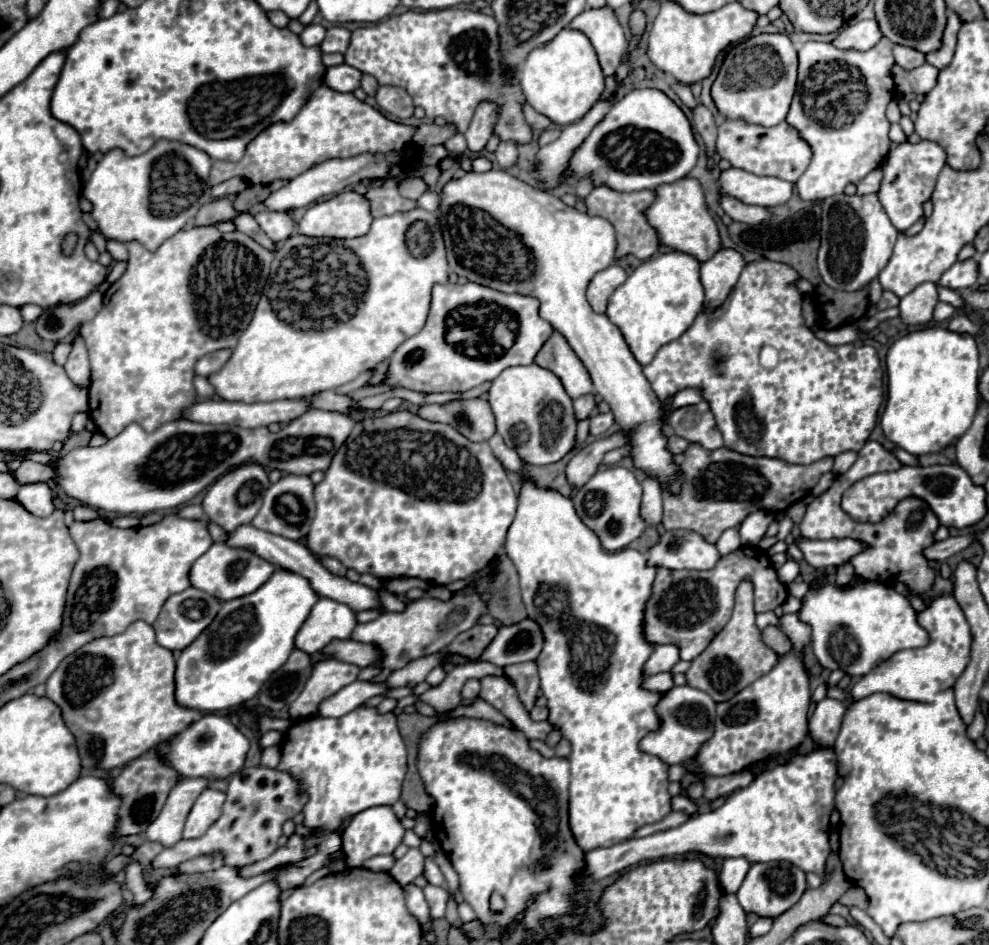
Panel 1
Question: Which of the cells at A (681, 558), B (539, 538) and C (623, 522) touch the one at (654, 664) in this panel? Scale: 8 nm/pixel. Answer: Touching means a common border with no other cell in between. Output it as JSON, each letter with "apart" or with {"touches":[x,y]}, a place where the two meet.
{"A":"apart","B":{"touches":[647,660]},"C":"apart"}

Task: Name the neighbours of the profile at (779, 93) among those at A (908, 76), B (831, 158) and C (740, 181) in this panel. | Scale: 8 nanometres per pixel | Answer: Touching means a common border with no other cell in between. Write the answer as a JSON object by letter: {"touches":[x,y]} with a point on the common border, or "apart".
{"A":"apart","B":{"touches":[796,83]},"C":"apart"}

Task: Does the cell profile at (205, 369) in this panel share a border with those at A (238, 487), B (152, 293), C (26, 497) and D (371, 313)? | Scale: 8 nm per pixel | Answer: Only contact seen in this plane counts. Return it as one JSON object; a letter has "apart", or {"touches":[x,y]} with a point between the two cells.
{"A":"apart","B":{"touches":[205,355]},"C":"apart","D":{"touches":[223,366]}}

